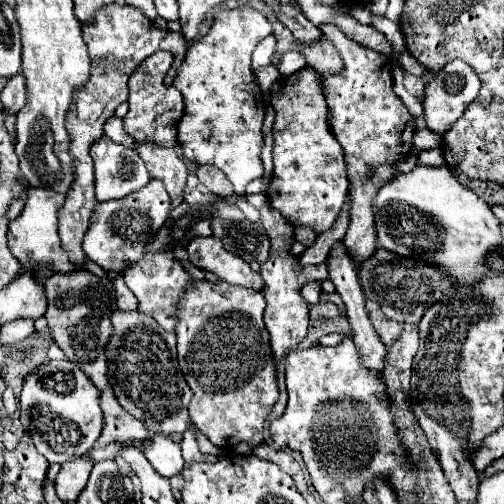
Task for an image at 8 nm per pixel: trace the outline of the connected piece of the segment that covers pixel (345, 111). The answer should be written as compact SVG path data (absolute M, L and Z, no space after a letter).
M333 26L333 32L329 32L327 38L333 38L333 44L343 60L343 72L319 74L329 110L329 126L345 150L347 176L351 182L351 220L341 244L345 246L353 264L359 266L361 260L369 260L369 256L373 256L373 252L379 248L373 216L373 196L383 184L399 174L397 162L409 156L413 150L415 118L393 92L393 64L387 56L381 56L381 52L373 52L349 40L337 26Z

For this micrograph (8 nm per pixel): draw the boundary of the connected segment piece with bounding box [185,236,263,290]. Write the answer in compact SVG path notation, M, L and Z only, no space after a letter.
M195 236L193 240L189 240L185 250L189 254L189 262L199 270L213 272L229 284L251 286L255 290L263 288L261 276L255 274L241 256L227 252L221 240L217 240L215 236L209 236L209 238Z

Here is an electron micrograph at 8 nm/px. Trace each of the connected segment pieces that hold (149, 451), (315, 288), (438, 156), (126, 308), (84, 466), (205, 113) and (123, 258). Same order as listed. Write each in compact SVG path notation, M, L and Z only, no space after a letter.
M153 434L151 436L151 444L139 448L147 460L151 462L151 466L155 468L155 472L170 478L179 474L183 470L183 458L181 458L181 446L175 444L173 440L169 440L163 434Z
M309 282L309 284L305 284L303 288L301 288L301 296L303 296L303 300L309 304L309 306L313 306L313 304L317 304L317 300L319 300L319 284L317 282Z
M431 148L431 150L421 150L417 154L417 164L425 164L425 166L443 166L445 164L445 156L441 152L441 148Z
M123 278L113 280L113 288L115 288L115 294L117 294L117 310L121 310L121 312L133 312L133 310L137 310L137 298L125 286Z
M77 458L61 464L61 470L55 478L55 490L59 500L73 502L81 494L81 490L87 484L89 472L93 468L93 460L89 458Z
M221 8L215 14L213 28L189 46L173 82L185 100L185 112L177 124L183 156L199 166L215 164L225 172L237 194L243 194L251 180L263 176L259 158L263 146L263 98L251 72L251 52L271 32L267 18L253 8Z
M149 180L149 184L141 188L141 192L133 192L133 196L125 196L125 200L109 200L105 204L97 204L89 230L83 238L85 256L105 272L123 276L125 270L145 254L145 246L149 244L149 240L153 240L153 234L157 234L167 220L171 212L169 202L169 194L165 192L161 180Z

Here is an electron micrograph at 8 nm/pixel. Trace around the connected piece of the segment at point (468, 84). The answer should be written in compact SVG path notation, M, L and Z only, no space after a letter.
M463 60L449 62L439 74L433 76L433 80L429 80L429 84L425 88L423 106L425 106L427 128L431 128L431 132L435 132L439 136L445 136L449 132L449 128L463 116L465 108L477 98L479 86L481 86L479 76L471 66L467 66Z

